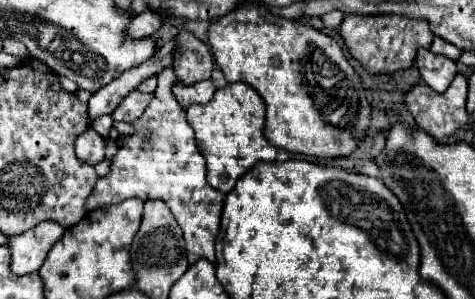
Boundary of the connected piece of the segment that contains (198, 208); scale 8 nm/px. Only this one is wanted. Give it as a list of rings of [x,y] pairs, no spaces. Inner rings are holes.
[[[170,64],[158,76],[158,88],[156,88],[154,100],[150,102],[146,112],[136,122],[132,122],[134,134],[130,134],[130,136],[122,134],[118,138],[120,140],[120,148],[118,148],[116,156],[112,158],[110,174],[98,178],[98,182],[94,186],[94,192],[86,200],[86,210],[90,212],[94,208],[104,208],[104,206],[110,206],[110,204],[118,204],[118,202],[128,200],[128,198],[138,198],[142,202],[162,200],[170,208],[170,212],[174,214],[178,226],[184,230],[188,262],[194,264],[200,258],[208,258],[214,264],[216,262],[214,242],[216,242],[216,236],[218,236],[218,230],[220,230],[220,214],[222,214],[224,194],[216,192],[208,184],[208,180],[206,180],[206,160],[198,152],[196,142],[194,142],[194,130],[186,122],[186,108],[182,108],[176,102],[176,98],[172,96],[172,90],[170,90],[172,82],[174,82],[174,72],[172,72],[172,64]]]

